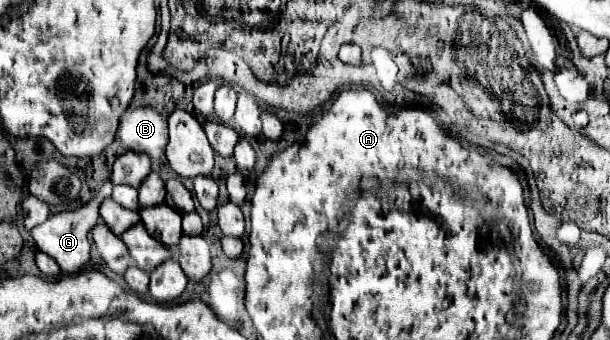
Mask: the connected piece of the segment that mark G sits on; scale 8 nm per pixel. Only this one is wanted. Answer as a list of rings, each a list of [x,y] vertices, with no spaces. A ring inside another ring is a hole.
[[[108,181],[98,193],[96,197],[80,207],[80,209],[74,209],[74,211],[62,211],[62,213],[56,213],[52,215],[50,219],[46,219],[42,225],[34,227],[32,229],[32,237],[36,241],[36,247],[44,253],[48,253],[64,273],[72,275],[72,273],[78,273],[84,265],[88,265],[90,261],[90,249],[92,249],[92,243],[90,243],[90,231],[94,229],[94,225],[98,223],[98,207],[100,207],[100,201],[102,197],[110,197],[112,193],[112,183]]]

